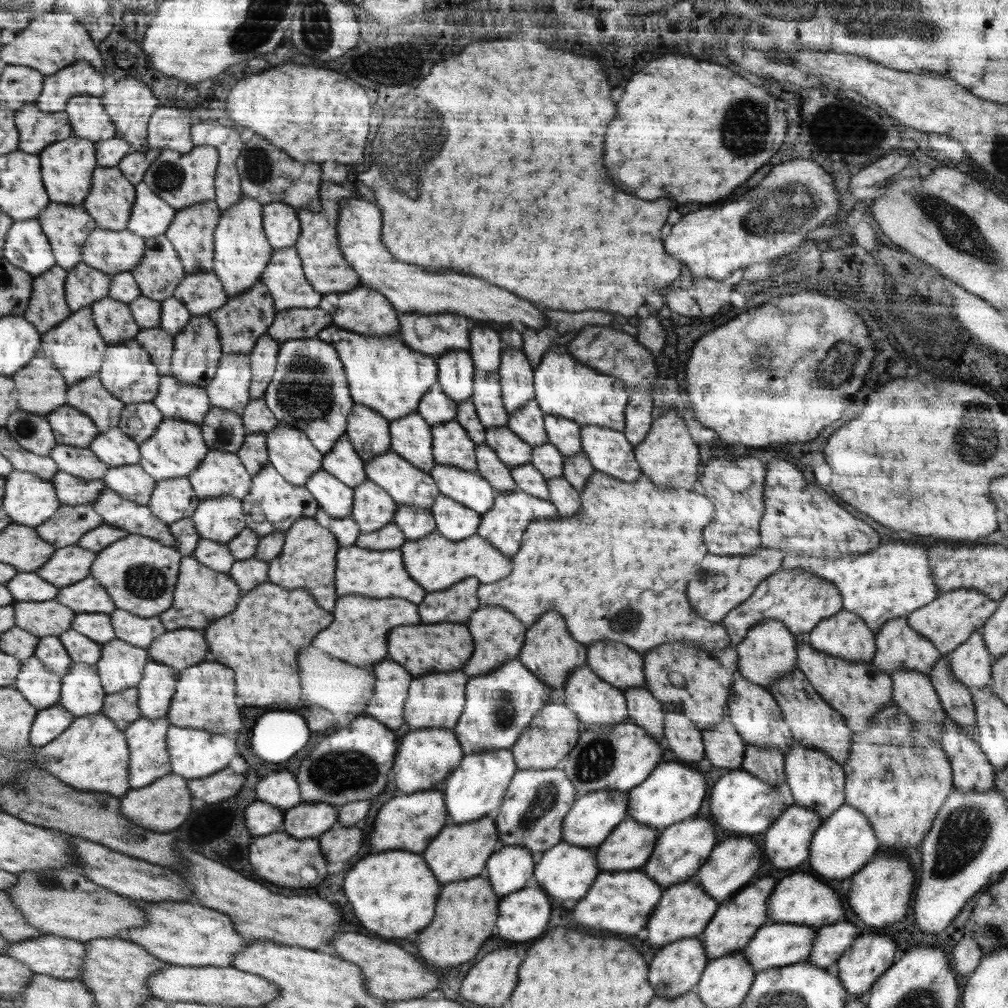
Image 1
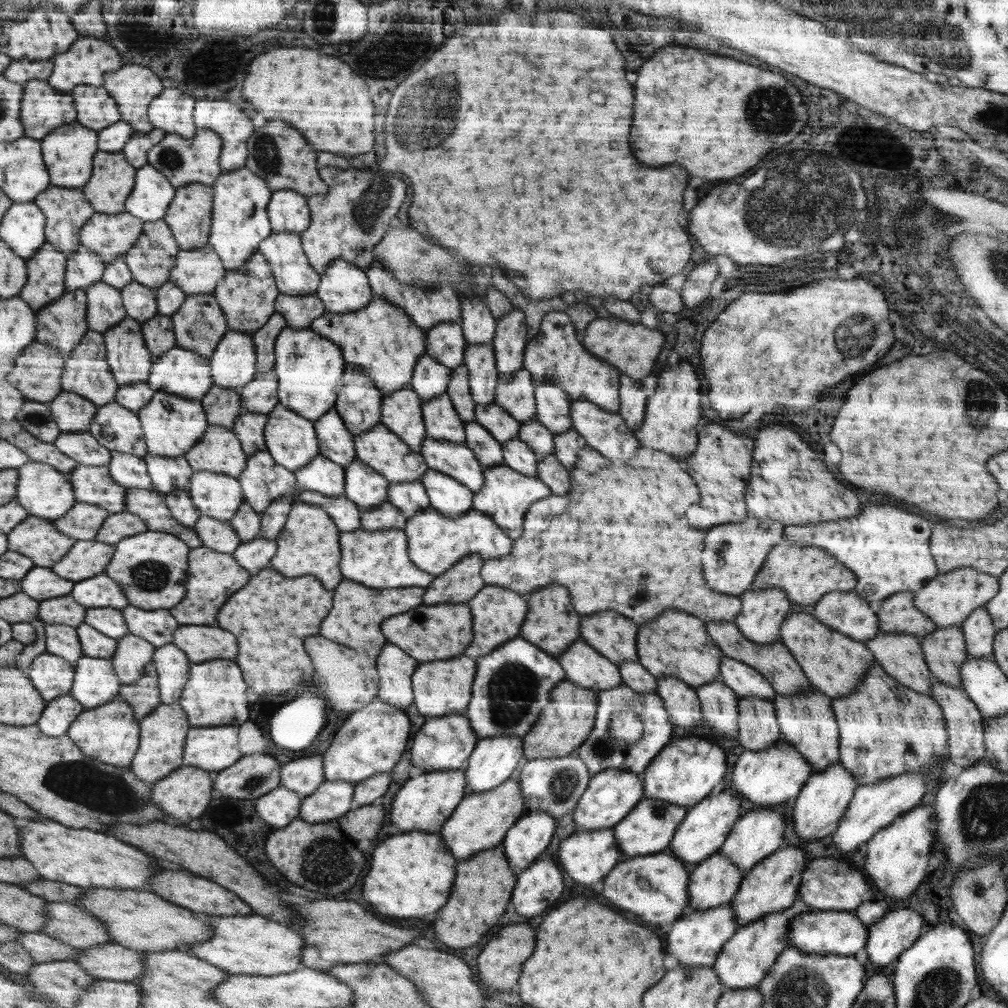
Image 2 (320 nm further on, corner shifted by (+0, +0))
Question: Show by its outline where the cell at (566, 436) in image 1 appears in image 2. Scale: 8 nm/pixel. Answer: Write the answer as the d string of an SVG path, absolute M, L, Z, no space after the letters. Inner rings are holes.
M554 383L536 387L536 406L539 415L537 420L554 435L573 428L570 403L566 392Z

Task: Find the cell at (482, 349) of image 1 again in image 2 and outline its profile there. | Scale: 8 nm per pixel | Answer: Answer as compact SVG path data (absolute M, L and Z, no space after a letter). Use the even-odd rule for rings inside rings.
M478 297L463 298L463 338L470 344L486 344L494 340L494 328L498 328L492 313Z

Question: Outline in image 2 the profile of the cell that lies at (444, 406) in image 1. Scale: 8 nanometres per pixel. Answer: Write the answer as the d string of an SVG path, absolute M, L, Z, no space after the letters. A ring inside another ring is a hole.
M424 354L414 365L410 387L427 401L447 392L450 377L450 367Z

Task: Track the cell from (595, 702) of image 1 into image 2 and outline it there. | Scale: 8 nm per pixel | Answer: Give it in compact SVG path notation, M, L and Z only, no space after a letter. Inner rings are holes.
M582 638L558 654L566 680L595 693L623 685L619 665L601 655Z

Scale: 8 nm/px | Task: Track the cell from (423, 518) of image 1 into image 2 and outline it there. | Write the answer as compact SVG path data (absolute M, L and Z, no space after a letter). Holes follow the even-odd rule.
M421 481L389 483L387 501L410 518L429 506L429 498Z

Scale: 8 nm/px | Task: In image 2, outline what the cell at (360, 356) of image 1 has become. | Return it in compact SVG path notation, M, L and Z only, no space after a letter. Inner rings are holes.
M375 297L370 304L354 312L324 312L316 317L308 328L340 346L346 365L352 365L354 368L358 368L360 372L368 375L375 382L375 386L379 387L387 396L395 393L396 390L410 386L414 365L420 356L426 354L427 350L427 332L420 330L420 327L416 326L416 323L405 313L402 307L380 297Z

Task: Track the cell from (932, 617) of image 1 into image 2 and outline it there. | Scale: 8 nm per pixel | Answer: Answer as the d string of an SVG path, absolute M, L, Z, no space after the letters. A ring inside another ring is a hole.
M960 567L938 573L914 594L915 607L930 617L937 627L960 626L976 608L984 607L999 589L999 577L972 567Z

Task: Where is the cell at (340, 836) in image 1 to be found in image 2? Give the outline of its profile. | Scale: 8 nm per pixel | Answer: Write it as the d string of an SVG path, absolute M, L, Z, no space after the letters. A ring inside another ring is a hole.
M366 805L352 810L344 817L340 818L339 825L345 834L350 838L358 840L368 840L378 834L382 828L384 820L384 808L382 806Z

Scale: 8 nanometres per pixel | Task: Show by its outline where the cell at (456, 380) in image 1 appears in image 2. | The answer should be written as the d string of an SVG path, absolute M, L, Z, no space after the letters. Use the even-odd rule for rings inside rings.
M440 322L433 327L427 332L426 354L451 369L462 365L468 343L463 338L461 322Z

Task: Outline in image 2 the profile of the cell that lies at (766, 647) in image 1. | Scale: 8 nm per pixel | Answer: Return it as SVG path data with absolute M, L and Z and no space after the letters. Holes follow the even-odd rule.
M778 587L748 589L741 595L741 609L734 621L740 632L758 644L780 641L780 627L788 616L788 595Z

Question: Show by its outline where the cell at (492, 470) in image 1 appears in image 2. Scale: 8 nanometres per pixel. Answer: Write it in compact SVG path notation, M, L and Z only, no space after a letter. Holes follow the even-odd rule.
M475 420L466 423L466 441L468 448L475 454L485 468L503 464L503 452L499 443L481 424Z

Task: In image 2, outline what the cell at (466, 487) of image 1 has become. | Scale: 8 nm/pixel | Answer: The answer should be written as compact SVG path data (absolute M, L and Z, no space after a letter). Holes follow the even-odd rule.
M428 437L420 452L427 465L464 483L473 493L483 488L485 467L465 443L450 442Z

